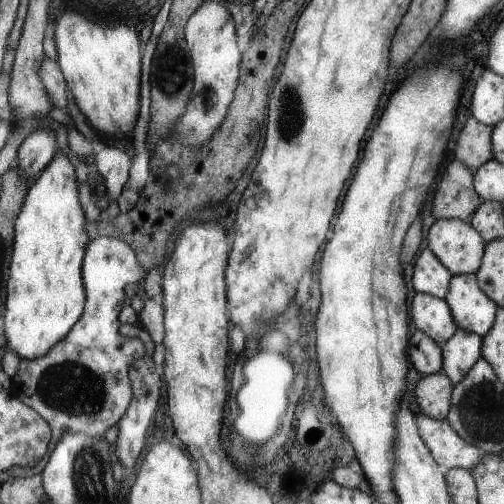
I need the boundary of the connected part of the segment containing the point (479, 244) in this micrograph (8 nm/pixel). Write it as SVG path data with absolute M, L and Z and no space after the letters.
M454 218L438 219L428 232L428 246L451 273L476 274L484 256L484 242L469 221Z

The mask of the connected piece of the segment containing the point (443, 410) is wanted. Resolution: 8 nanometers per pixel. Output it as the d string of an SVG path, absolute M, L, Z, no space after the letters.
M438 372L421 378L414 396L424 415L446 421L451 410L450 392L454 392L451 379L446 373Z

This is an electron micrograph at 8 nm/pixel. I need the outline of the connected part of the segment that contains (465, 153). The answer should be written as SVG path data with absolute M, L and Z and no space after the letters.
M474 118L464 124L454 148L454 158L475 172L482 164L493 159L492 126L486 126Z

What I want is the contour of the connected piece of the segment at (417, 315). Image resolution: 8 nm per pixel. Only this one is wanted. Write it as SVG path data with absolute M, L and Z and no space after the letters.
M414 293L412 297L412 322L418 331L424 332L430 338L446 344L459 329L451 312L451 306L445 299L435 295Z

